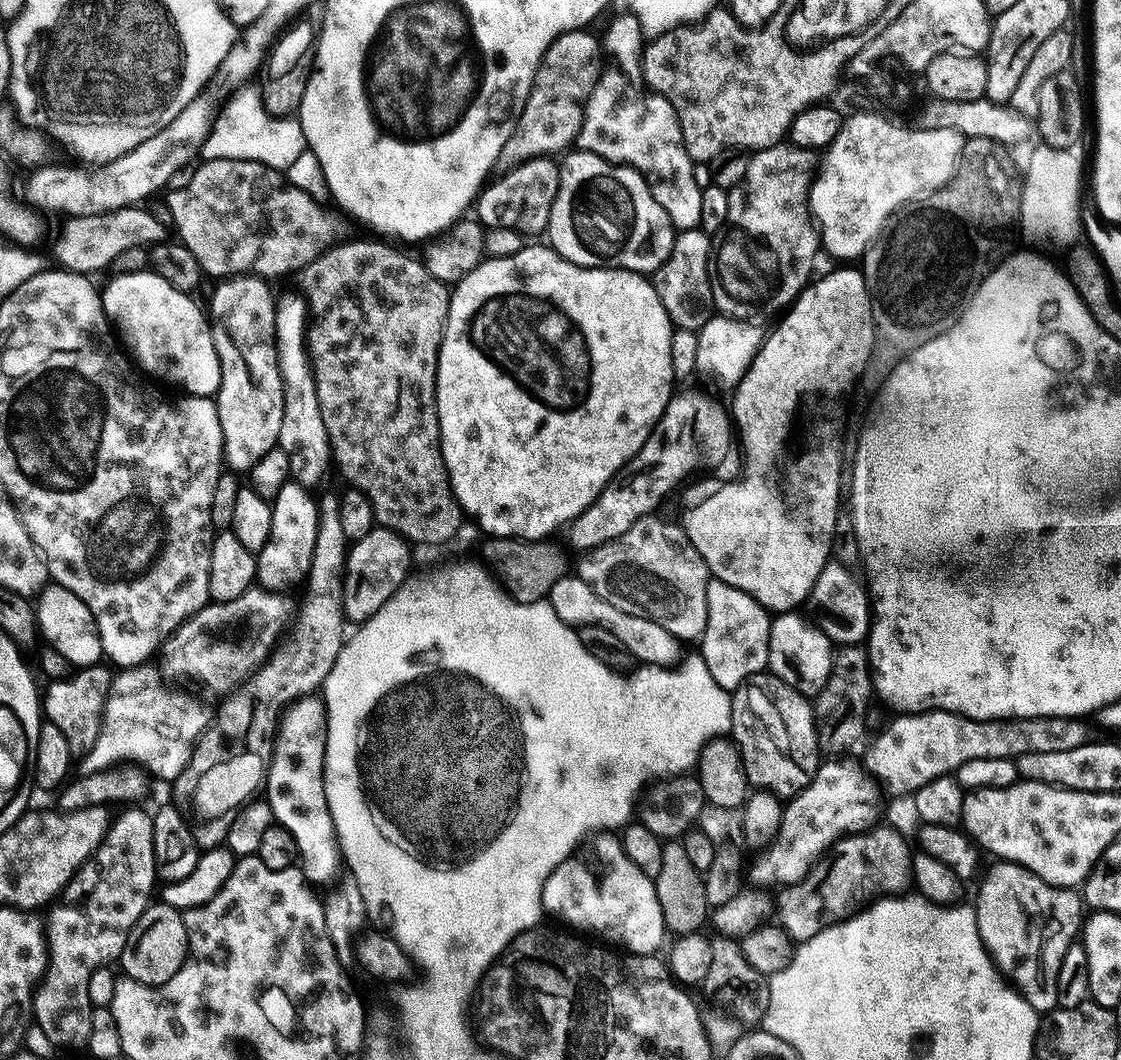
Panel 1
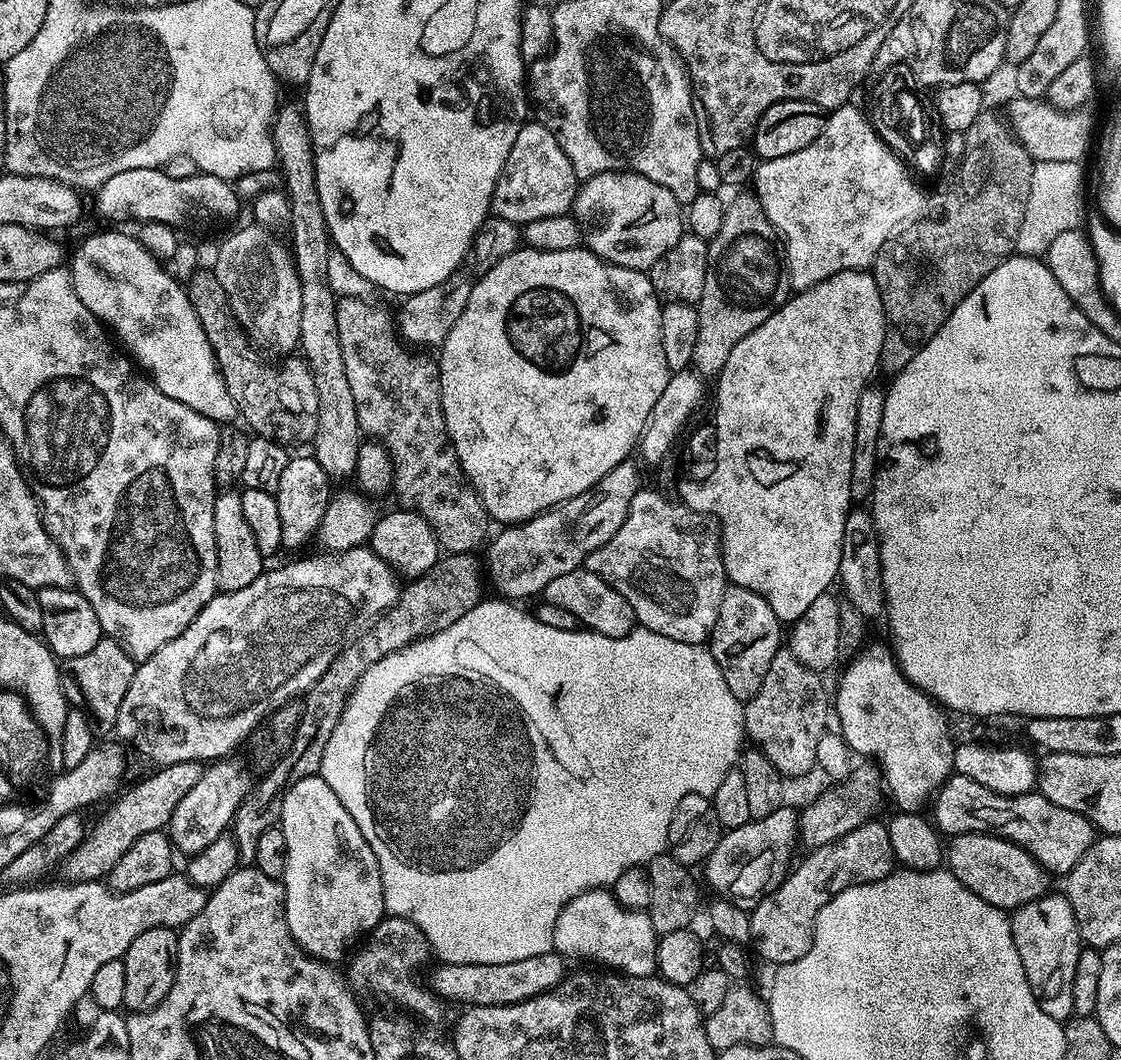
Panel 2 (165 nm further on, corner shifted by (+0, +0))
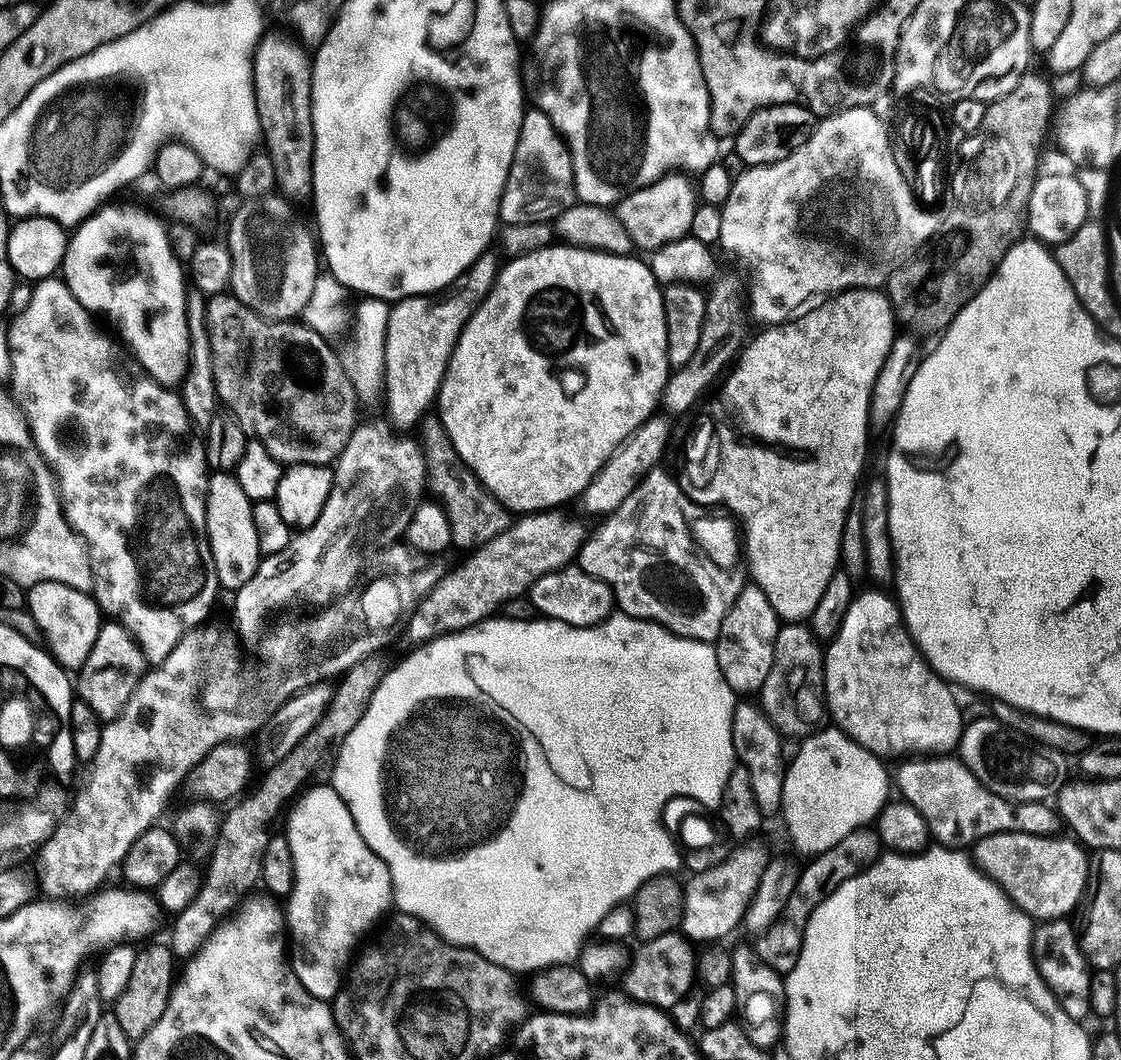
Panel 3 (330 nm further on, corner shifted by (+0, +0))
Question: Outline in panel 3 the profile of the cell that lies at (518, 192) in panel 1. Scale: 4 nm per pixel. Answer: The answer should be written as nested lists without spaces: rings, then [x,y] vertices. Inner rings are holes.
[[[535,106],[529,107],[518,130],[518,146],[514,150],[512,165],[502,190],[499,219],[504,224],[547,224],[555,221],[574,203],[577,203],[576,183],[568,145],[561,140],[560,133],[550,118],[546,118],[546,114],[542,114]]]

